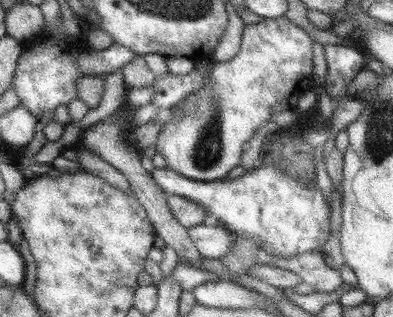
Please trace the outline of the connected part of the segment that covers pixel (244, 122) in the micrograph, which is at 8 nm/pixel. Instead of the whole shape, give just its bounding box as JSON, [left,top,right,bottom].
[155,16,314,182]

